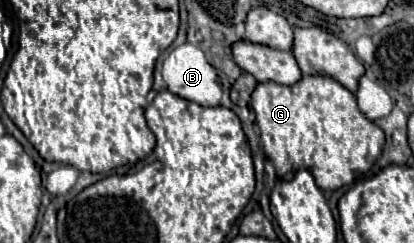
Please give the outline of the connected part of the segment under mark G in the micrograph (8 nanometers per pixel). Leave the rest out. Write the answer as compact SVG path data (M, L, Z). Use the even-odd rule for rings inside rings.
M302 76L302 80L290 88L276 82L258 84L252 92L250 106L256 114L264 154L274 164L280 180L290 180L294 168L306 168L314 180L318 180L318 188L338 190L362 178L374 166L384 146L384 132L358 110L356 96L328 76Z

